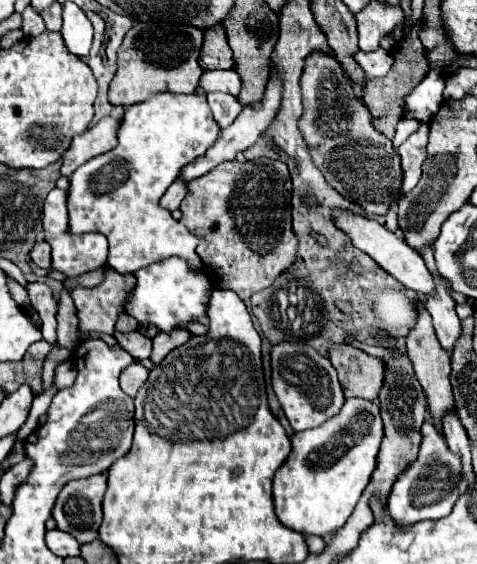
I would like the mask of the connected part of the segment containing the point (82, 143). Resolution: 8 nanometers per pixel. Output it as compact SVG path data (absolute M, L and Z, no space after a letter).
M108 115L100 119L94 127L86 129L82 135L76 135L76 139L72 139L72 147L64 153L60 173L70 177L72 171L76 171L88 159L108 153L116 145L116 131L120 129L120 119L122 117Z

